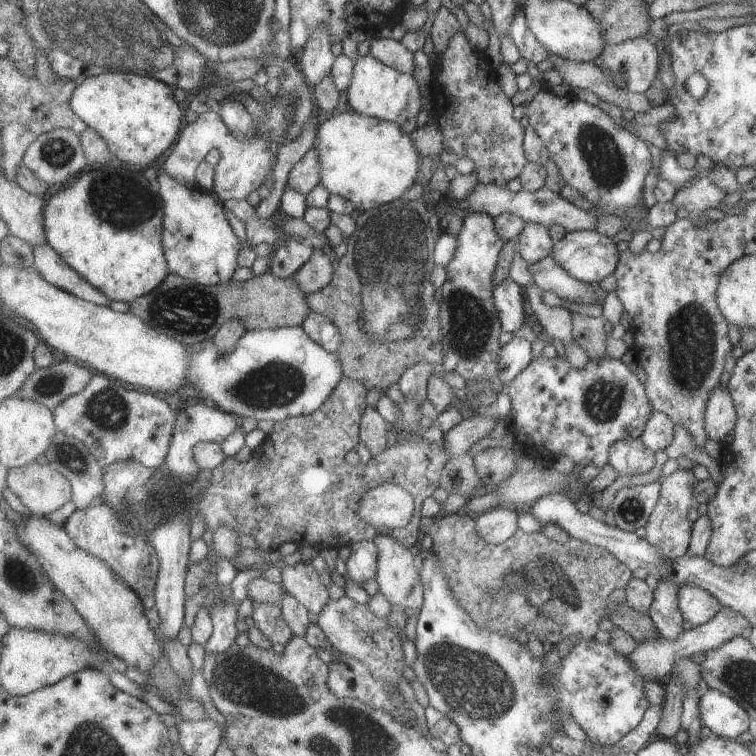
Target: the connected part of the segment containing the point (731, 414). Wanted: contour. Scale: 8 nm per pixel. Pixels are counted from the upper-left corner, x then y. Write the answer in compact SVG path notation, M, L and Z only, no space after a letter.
M717 385L709 395L704 412L704 429L709 439L721 442L724 436L732 434L736 423L733 401L726 388Z

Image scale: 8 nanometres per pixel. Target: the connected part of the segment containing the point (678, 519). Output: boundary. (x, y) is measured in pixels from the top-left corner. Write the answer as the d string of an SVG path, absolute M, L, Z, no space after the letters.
M691 463L687 471L677 470L669 476L659 480L660 491L657 502L649 515L645 529L645 540L658 552L667 563L673 563L675 559L686 554L690 541L691 522L687 518L687 509L690 504L695 504L691 494L691 487L694 485L691 469L696 463Z

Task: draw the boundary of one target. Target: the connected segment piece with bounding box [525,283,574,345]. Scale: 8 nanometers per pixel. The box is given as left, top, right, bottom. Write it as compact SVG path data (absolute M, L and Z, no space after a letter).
M532 283L525 287L528 303L533 316L539 322L539 326L552 340L557 338L563 345L571 344L572 337L572 313L563 307L551 307L541 299L542 290Z

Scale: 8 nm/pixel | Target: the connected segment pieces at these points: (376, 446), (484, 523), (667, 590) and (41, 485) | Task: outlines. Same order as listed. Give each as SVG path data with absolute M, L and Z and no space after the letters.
M367 405L363 411L359 442L369 451L371 458L378 457L387 448L387 434L391 426L375 406Z
M493 503L483 514L476 516L476 531L492 545L506 543L519 530L517 518L521 514L506 505Z
M661 577L652 590L653 600L646 614L666 639L674 639L682 630L682 616L678 607L678 586Z
M49 463L8 469L7 486L24 506L43 517L65 506L74 495L71 481Z

